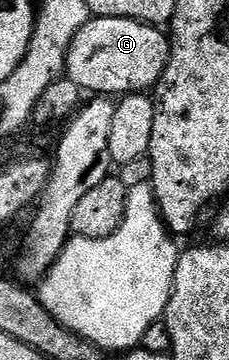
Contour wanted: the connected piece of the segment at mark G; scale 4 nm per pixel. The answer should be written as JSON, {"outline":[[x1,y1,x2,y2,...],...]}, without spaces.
{"outline":[[91,17,69,45,65,77,95,97,147,93,165,73,170,56,171,40,158,27,125,17]]}

